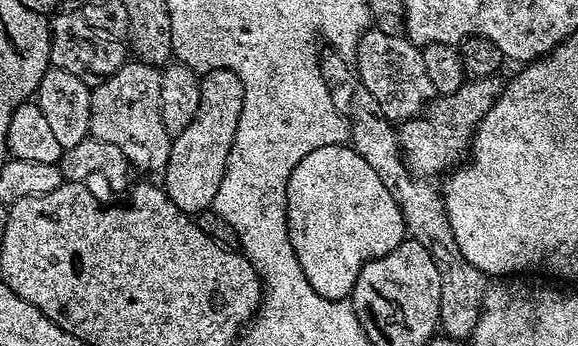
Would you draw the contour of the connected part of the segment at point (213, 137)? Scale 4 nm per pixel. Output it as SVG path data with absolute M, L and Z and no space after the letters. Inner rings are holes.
M213 68L202 73L197 114L193 122L185 126L185 130L174 133L169 162L161 173L162 187L182 212L198 214L208 211L214 205L217 186L221 186L221 178L225 176L229 150L237 134L242 105L243 87L237 74L228 68Z

